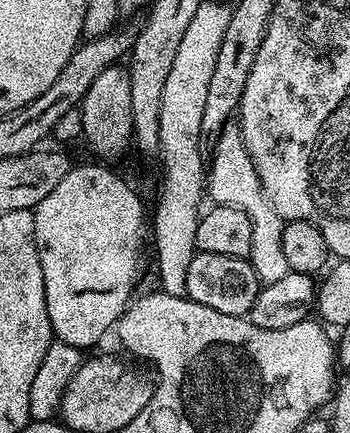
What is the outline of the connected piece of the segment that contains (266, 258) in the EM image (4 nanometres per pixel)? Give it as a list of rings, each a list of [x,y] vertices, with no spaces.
[[[229,125],[218,137],[218,145],[210,153],[210,166],[206,171],[206,195],[213,204],[230,205],[234,209],[242,209],[246,217],[250,217],[250,225],[254,229],[254,238],[250,241],[248,258],[252,260],[261,284],[273,283],[286,277],[288,266],[282,250],[282,233],[285,219],[270,205],[262,187],[262,181],[254,169],[254,161],[244,144],[239,126]]]

